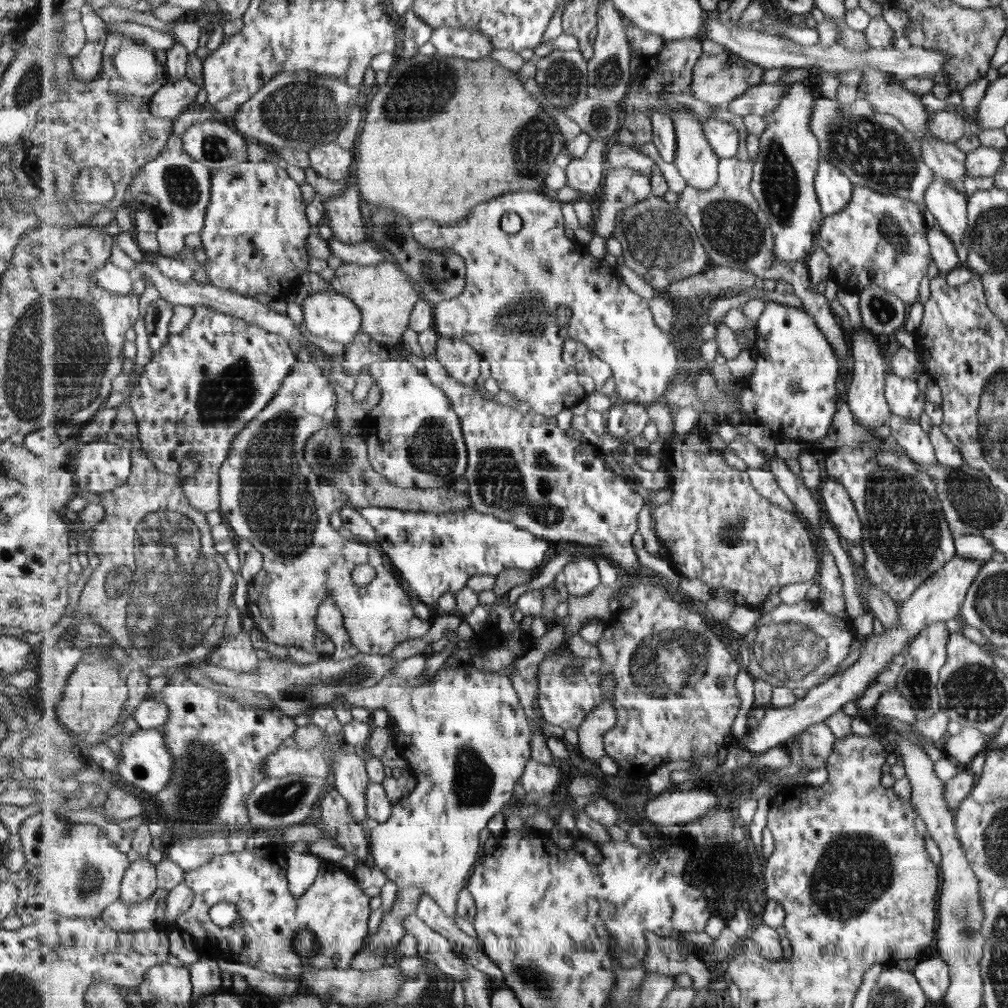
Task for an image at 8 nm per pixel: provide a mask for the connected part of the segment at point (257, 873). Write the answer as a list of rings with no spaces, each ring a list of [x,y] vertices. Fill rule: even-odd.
[[[267,844],[264,849],[260,850],[245,849],[243,852],[227,852],[227,854],[213,856],[207,864],[203,864],[195,870],[189,870],[189,872],[185,871],[184,882],[193,890],[195,901],[185,914],[177,918],[176,926],[178,926],[178,930],[191,933],[201,958],[243,963],[265,972],[279,974],[281,979],[298,982],[301,980],[301,973],[307,968],[351,968],[352,961],[364,946],[364,940],[369,934],[370,897],[357,885],[357,879],[353,873],[344,870],[335,862],[325,862],[313,886],[301,898],[297,898],[290,889],[287,850],[281,850],[277,844],[275,846]],[[223,900],[237,904],[239,918],[233,926],[217,926],[209,918],[209,910],[217,902],[223,902]],[[301,928],[313,930],[313,934],[319,940],[319,953],[307,962],[295,951],[293,946]]]

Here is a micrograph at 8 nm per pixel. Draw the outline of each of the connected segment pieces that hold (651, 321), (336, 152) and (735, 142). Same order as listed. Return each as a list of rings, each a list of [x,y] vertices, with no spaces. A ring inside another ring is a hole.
[[[515,191],[489,200],[487,203],[479,204],[464,220],[461,220],[458,224],[454,224],[454,226],[442,226],[435,220],[413,222],[412,230],[414,230],[415,237],[418,238],[424,248],[437,251],[455,251],[455,253],[463,256],[466,261],[467,286],[465,286],[465,292],[461,296],[458,296],[457,299],[447,300],[435,306],[435,330],[437,334],[440,337],[459,338],[465,340],[470,346],[473,346],[482,355],[487,366],[486,371],[496,380],[501,390],[507,392],[511,398],[526,402],[529,408],[541,412],[545,416],[556,417],[563,409],[573,408],[573,406],[581,404],[581,400],[588,401],[591,398],[591,394],[595,394],[595,379],[592,376],[584,375],[581,371],[577,371],[575,367],[567,363],[567,360],[563,359],[566,343],[573,340],[580,341],[591,352],[597,354],[601,360],[611,365],[614,377],[616,378],[616,390],[618,391],[620,402],[624,399],[625,402],[639,402],[639,404],[649,406],[657,400],[662,400],[667,389],[669,389],[669,385],[675,379],[677,366],[679,366],[678,350],[675,344],[673,344],[672,338],[665,332],[662,332],[661,328],[658,328],[648,300],[639,294],[635,294],[627,284],[622,282],[618,275],[617,267],[613,268],[609,262],[599,260],[591,254],[585,254],[585,256],[578,254],[580,244],[565,229],[565,220],[563,219],[563,212],[561,212],[561,205],[561,202],[555,202],[555,200],[551,200],[551,198],[545,196],[543,191]],[[511,213],[515,213],[522,220],[522,228],[516,234],[507,234],[501,228],[503,216]],[[559,306],[567,306],[573,312],[571,323],[567,324],[566,327],[561,325],[559,318],[557,318],[557,308]]]
[[[337,141],[319,144],[309,153],[311,167],[317,174],[333,182],[349,178],[351,165],[356,160],[352,150],[345,150]]]
[[[710,118],[704,121],[703,129],[720,159],[737,157],[741,148],[741,135],[735,125],[721,119]]]

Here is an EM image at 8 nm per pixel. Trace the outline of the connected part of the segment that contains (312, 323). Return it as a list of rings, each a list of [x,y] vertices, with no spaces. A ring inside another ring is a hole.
[[[334,288],[309,296],[301,308],[307,330],[323,339],[349,346],[362,330],[362,309]]]

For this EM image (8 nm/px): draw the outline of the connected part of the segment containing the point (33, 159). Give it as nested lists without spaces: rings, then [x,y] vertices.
[[[111,32],[108,34],[104,42],[104,57],[102,58],[102,71],[98,73],[97,78],[92,80],[90,83],[85,83],[85,90],[81,92],[81,96],[85,94],[87,98],[79,98],[75,100],[77,102],[77,110],[75,110],[75,118],[73,120],[39,120],[37,124],[34,124],[32,129],[25,135],[22,144],[17,149],[17,159],[16,159],[16,168],[20,177],[28,184],[29,192],[31,193],[40,193],[41,196],[45,198],[57,197],[59,199],[66,199],[68,201],[67,207],[69,208],[70,214],[75,218],[75,221],[78,226],[85,227],[86,223],[93,218],[93,214],[97,214],[97,211],[100,211],[99,204],[85,203],[75,198],[72,198],[72,195],[76,192],[77,182],[79,182],[79,174],[88,167],[99,167],[101,170],[105,170],[107,174],[113,179],[113,182],[116,186],[116,196],[112,198],[111,201],[105,203],[103,206],[109,208],[110,210],[115,210],[117,206],[122,206],[128,204],[128,191],[131,188],[131,184],[135,182],[137,174],[141,172],[141,168],[145,167],[145,164],[149,164],[155,156],[159,156],[167,146],[167,140],[171,138],[173,128],[175,128],[174,119],[164,119],[163,117],[158,117],[151,113],[151,98],[155,96],[155,93],[163,86],[166,85],[169,80],[167,76],[166,66],[161,64],[161,60],[155,58],[154,50],[147,48],[145,45],[140,45],[137,40],[129,38],[129,36],[123,36],[123,34],[115,34]]]

